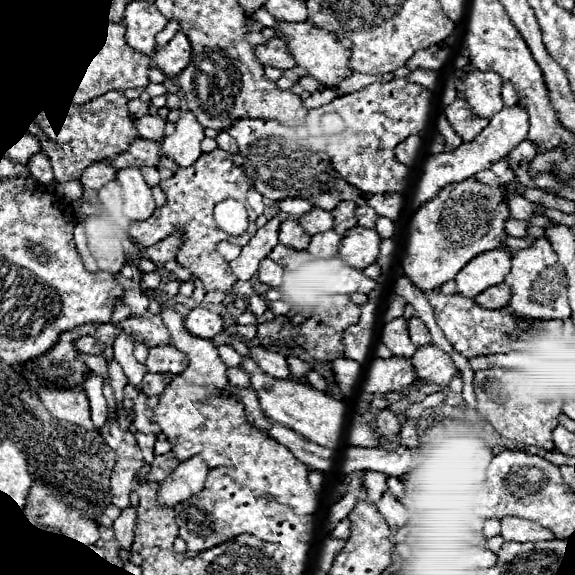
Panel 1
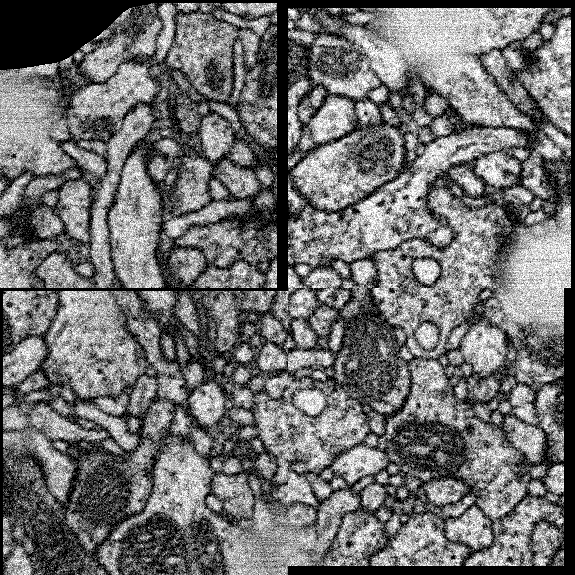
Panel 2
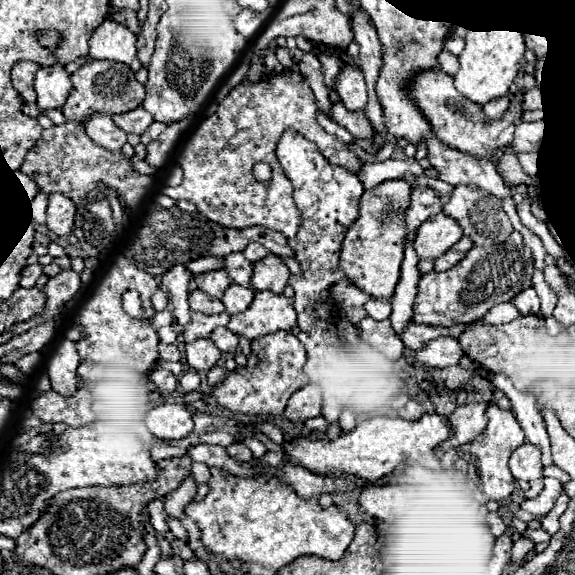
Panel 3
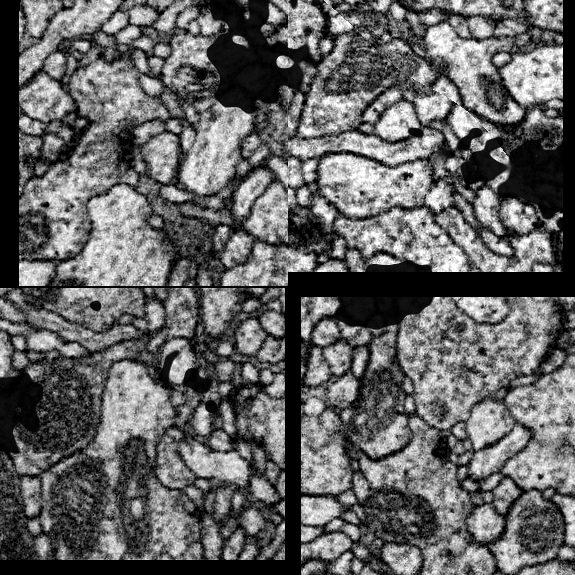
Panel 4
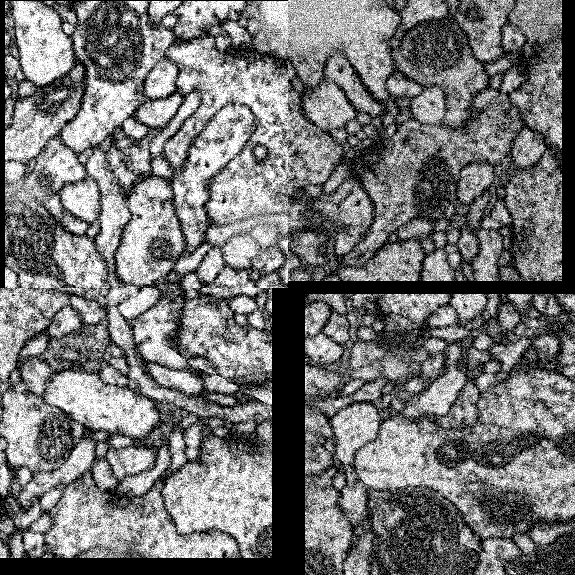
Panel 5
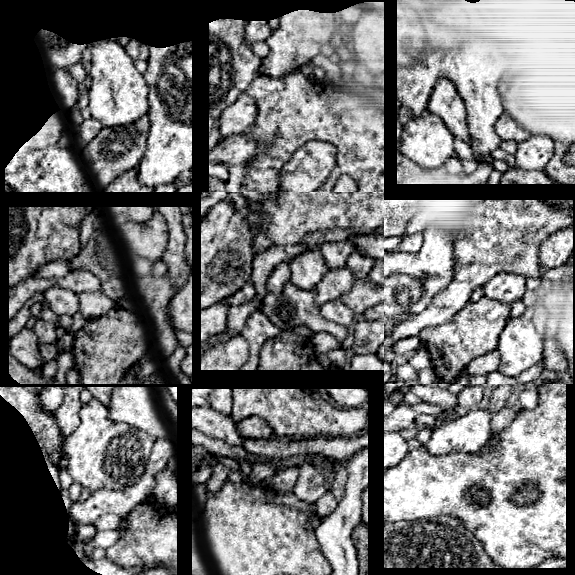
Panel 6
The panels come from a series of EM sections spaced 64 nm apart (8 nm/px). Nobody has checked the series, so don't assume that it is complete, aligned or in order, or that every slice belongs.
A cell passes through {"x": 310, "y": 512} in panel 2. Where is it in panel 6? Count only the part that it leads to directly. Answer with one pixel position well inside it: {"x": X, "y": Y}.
{"x": 553, "y": 358}

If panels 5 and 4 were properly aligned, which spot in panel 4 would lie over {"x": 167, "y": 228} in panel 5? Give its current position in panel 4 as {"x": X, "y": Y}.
{"x": 365, "y": 203}

